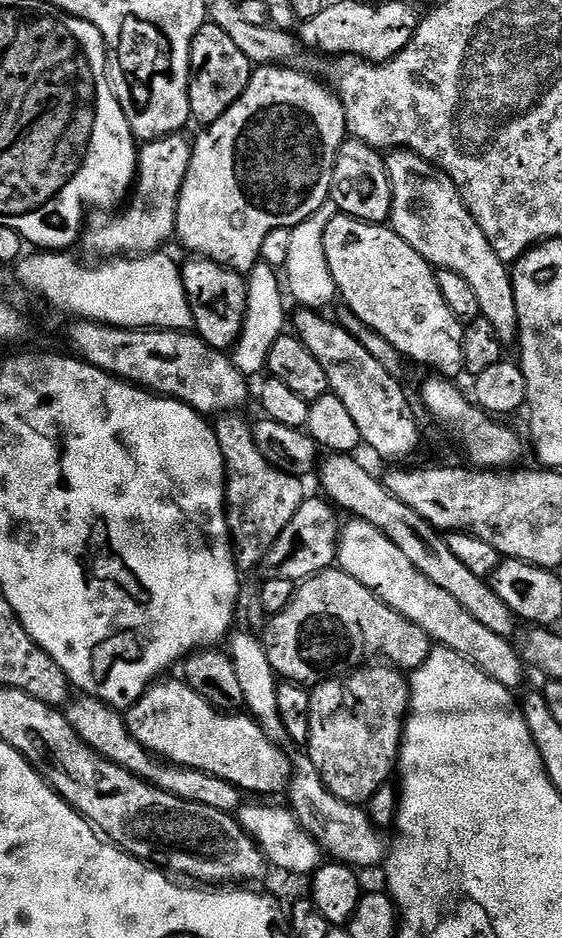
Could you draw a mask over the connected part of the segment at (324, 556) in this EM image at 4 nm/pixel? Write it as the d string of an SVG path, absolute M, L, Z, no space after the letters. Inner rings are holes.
M305 499L298 514L290 518L290 526L278 534L274 546L264 555L258 569L264 580L286 578L293 582L303 582L337 563L336 549L342 524L336 521L337 509L327 499L319 499Z

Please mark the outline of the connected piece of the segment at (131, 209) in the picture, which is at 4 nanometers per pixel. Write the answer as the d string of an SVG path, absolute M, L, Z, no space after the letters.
M184 134L163 136L161 140L149 140L139 149L136 166L136 182L126 203L109 220L87 229L82 236L84 252L96 258L135 258L156 254L169 239L176 235L178 198L182 194L182 182L186 182L186 170L190 170L192 144Z

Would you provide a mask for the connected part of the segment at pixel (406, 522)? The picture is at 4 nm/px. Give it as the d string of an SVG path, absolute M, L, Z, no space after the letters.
M352 454L325 455L318 464L320 488L325 492L321 493L341 513L349 512L349 517L365 520L374 526L374 530L382 530L382 534L386 534L386 538L390 538L390 542L394 542L394 546L406 554L416 569L422 570L422 574L426 574L434 586L451 594L477 622L482 622L482 626L494 630L494 634L499 636L515 637L518 632L517 618L506 607L506 602L494 594L491 583L485 577L466 570L461 560L450 551L450 546L446 546L444 536L422 518L418 518L418 514L414 514L406 502L398 502L398 498L394 498L394 494L390 494L384 485L383 479L379 475L375 476L370 469L363 468L356 458Z

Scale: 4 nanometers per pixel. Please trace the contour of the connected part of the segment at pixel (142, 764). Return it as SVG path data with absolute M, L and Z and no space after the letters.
M80 694L77 697L77 700L75 697L67 705L68 722L76 731L78 738L102 758L134 774L139 780L153 784L158 790L166 794L174 794L174 798L194 802L198 806L210 806L210 810L222 810L229 814L235 813L241 807L242 793L238 786L226 782L226 778L218 778L214 774L206 774L193 768L181 768L179 765L169 764L160 757L153 756L133 738L125 717L117 709L102 703L101 700L95 700L92 696Z

